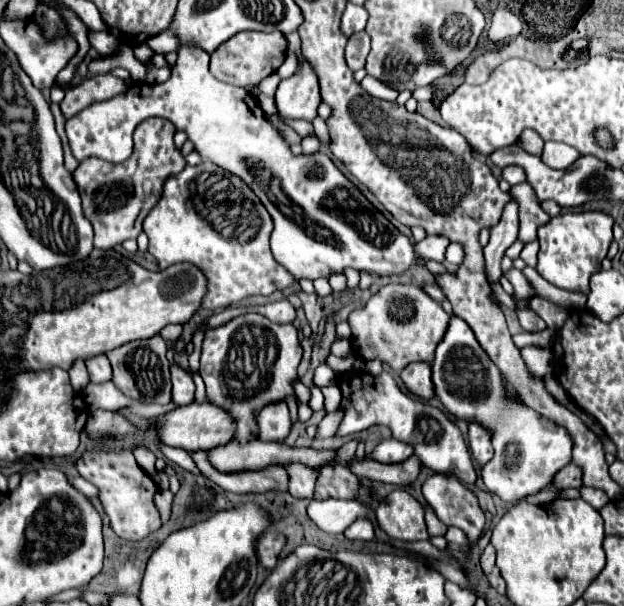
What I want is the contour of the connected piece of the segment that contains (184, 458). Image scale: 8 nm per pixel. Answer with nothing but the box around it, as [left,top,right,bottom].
[157,443,202,475]

